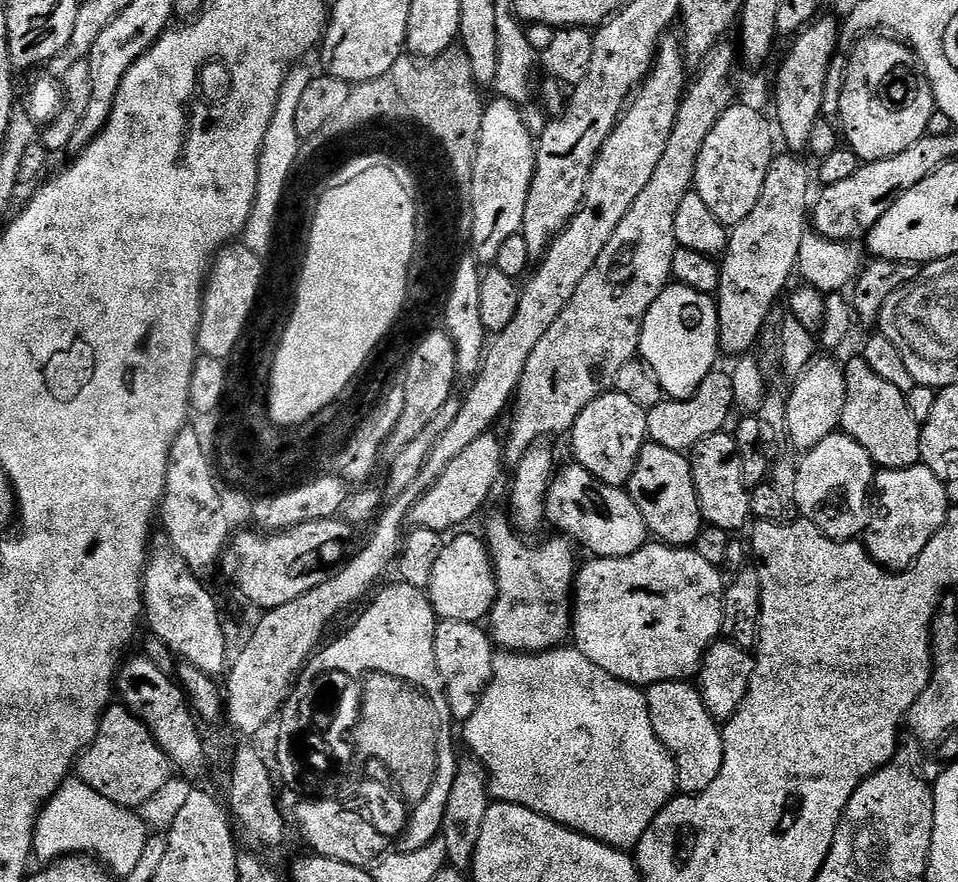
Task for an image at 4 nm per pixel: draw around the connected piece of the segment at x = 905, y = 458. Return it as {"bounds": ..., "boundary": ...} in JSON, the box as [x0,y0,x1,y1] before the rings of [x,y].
{"bounds":[840,358,920,469],"boundary":[[[856,358],[844,368],[846,378],[846,406],[842,410],[840,428],[858,446],[870,454],[873,465],[877,469],[909,468],[920,463],[920,425],[912,408],[908,405],[909,397],[898,386],[890,386],[890,382],[878,378],[870,366],[866,366],[863,358]]]}

